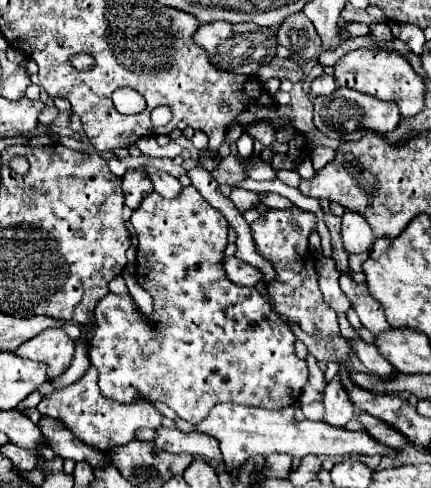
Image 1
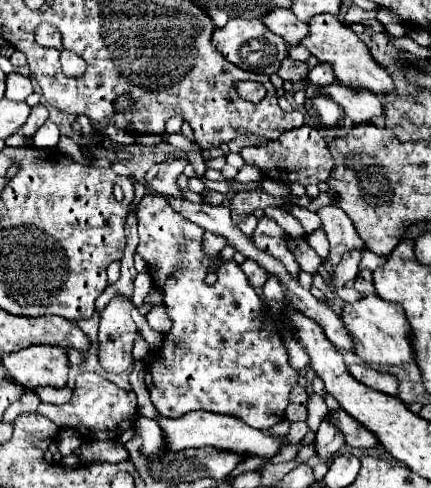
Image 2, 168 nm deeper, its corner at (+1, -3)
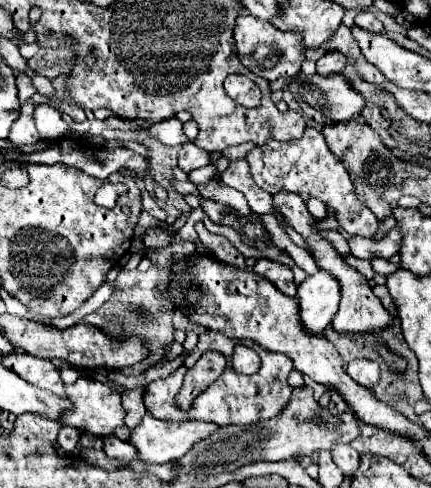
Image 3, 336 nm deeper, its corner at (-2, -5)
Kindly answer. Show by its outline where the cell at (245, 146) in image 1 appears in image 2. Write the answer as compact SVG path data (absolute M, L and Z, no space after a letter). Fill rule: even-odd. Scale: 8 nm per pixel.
M303 124L301 128L293 128L285 134L281 134L281 138L267 142L265 146L247 146L241 152L241 158L245 160L245 164L253 164L259 166L263 172L267 172L267 176L271 176L273 180L283 180L283 182L299 182L303 186L309 184L319 184L319 182L327 182L329 174L333 170L333 158L329 154L327 142L325 138L317 132L317 128ZM281 172L293 172L295 176L285 178L285 176L277 176Z

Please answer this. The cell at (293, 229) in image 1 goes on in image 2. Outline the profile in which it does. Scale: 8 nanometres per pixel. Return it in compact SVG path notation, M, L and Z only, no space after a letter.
M263 216L251 238L253 238L253 242L259 250L263 250L263 252L271 254L273 258L277 258L285 266L285 270L289 272L291 278L299 276L301 268L299 268L299 264L295 262L295 256L289 250L289 238L275 220Z

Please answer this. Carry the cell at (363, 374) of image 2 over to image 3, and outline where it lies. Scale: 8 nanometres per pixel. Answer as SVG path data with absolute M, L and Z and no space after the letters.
M352 360L348 366L346 366L346 372L362 386L366 388L374 388L378 384L378 378L380 378L380 372L378 372L378 364L372 362L372 360Z

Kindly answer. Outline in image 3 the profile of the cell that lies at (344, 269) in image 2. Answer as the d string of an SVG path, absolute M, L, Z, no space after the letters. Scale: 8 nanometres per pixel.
M326 272L308 276L298 286L298 316L308 334L322 334L340 302L340 284Z

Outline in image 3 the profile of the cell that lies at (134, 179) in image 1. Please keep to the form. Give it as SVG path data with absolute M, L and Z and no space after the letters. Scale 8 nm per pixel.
M194 142L182 144L182 148L180 148L180 152L178 152L178 166L180 166L184 172L202 168L202 166L206 166L206 164L210 164L210 152L198 148Z

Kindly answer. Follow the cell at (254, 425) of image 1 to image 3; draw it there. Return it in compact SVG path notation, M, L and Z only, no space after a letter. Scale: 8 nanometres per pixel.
M146 412L142 422L132 430L130 444L138 450L138 458L152 464L164 464L168 460L182 458L196 442L204 440L204 436L210 436L218 426L210 422L198 422L198 420L184 420L184 422L160 422L150 412Z

